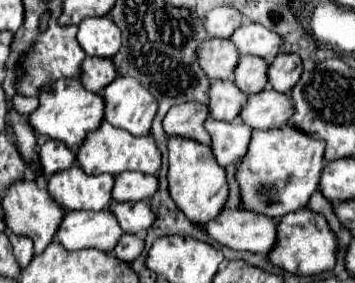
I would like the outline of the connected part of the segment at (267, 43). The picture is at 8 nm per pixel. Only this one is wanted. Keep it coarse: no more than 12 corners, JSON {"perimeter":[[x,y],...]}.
{"perimeter":[[250,20],[230,36],[240,54],[276,56],[282,38]]}

